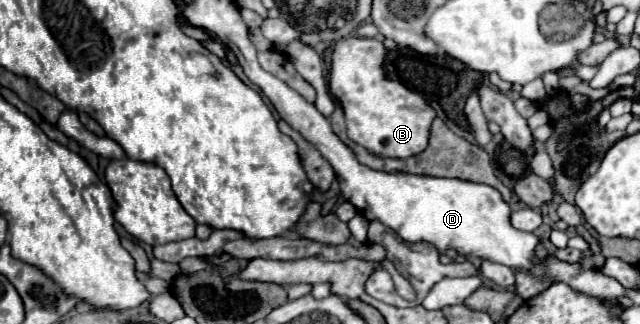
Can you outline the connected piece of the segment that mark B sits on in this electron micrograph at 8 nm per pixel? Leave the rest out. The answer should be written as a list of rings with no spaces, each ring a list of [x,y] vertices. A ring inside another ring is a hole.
[[[356,35],[336,41],[330,69],[330,91],[342,103],[348,137],[354,143],[360,143],[368,151],[382,157],[404,159],[420,153],[426,147],[430,123],[436,117],[436,111],[424,101],[422,95],[384,77],[384,57],[386,49],[382,41]]]

